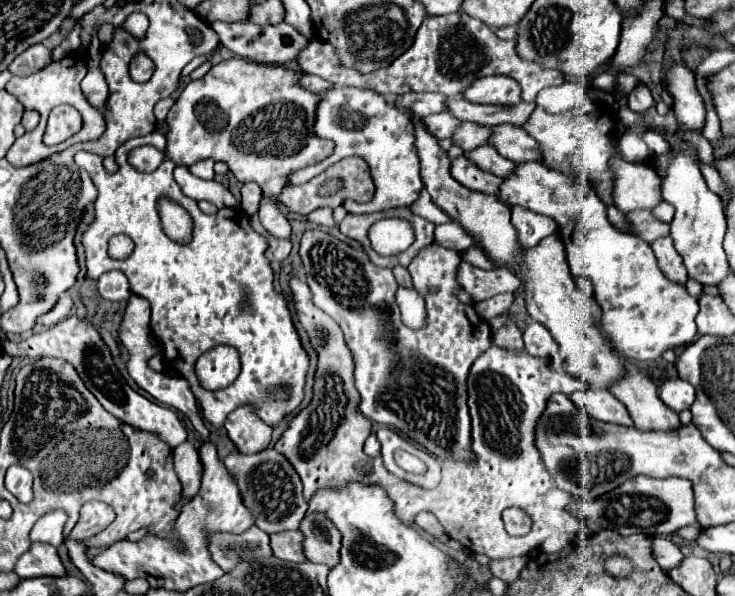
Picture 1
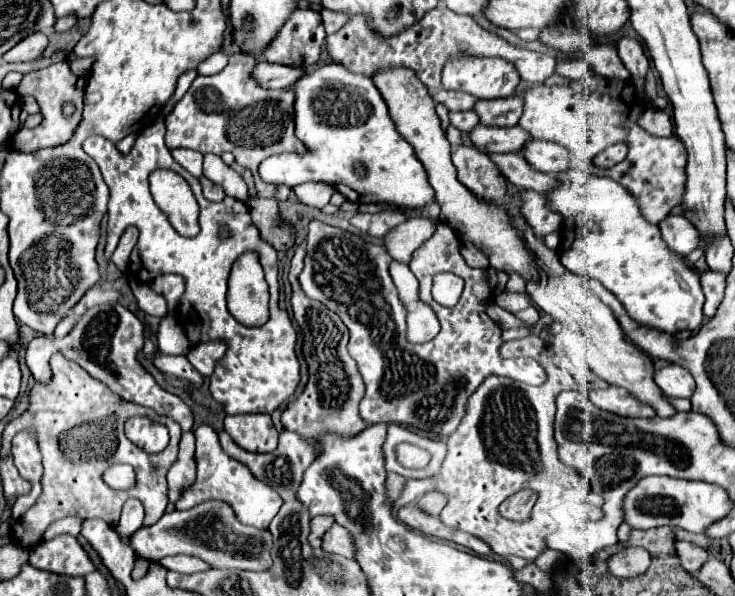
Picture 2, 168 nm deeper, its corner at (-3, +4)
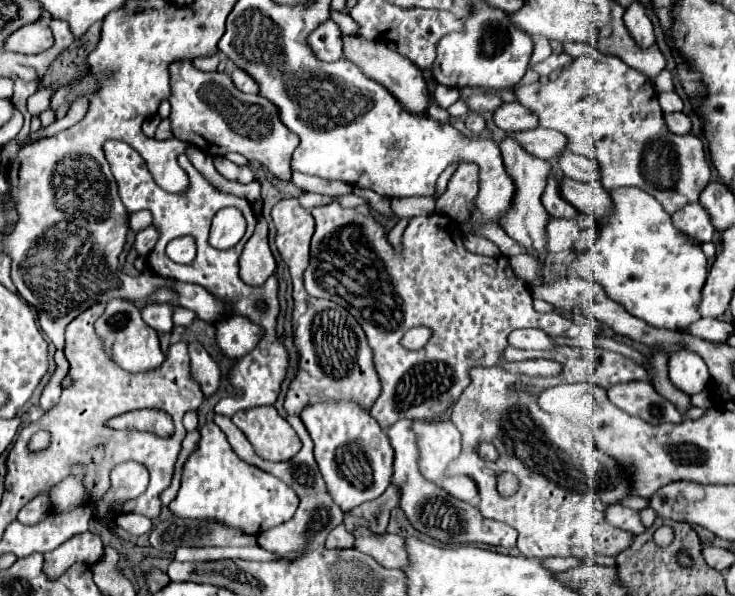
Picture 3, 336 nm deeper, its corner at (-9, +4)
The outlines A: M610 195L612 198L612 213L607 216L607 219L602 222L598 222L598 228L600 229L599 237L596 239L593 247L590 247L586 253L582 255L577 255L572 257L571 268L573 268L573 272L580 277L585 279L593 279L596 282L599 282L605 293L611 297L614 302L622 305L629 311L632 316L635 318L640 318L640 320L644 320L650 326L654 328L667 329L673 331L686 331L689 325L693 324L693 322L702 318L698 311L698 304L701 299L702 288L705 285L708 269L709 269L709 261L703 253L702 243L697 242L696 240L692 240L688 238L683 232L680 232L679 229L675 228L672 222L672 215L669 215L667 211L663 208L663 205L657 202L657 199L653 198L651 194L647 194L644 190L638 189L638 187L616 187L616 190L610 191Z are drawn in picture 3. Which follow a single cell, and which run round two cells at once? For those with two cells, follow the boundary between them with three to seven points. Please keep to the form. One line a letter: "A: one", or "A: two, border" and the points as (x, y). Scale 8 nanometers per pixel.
A: one

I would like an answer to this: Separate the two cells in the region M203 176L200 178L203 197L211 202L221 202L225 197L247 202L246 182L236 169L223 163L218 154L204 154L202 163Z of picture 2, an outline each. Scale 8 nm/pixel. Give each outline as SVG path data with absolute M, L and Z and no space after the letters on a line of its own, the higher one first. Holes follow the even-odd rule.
M204 154L202 163L202 173L205 178L221 186L226 194L226 197L235 198L241 202L247 202L247 186L246 182L236 169L231 169L227 164L223 163L218 154Z
M201 176L200 184L202 187L203 197L211 202L221 202L226 197L225 192L221 186L217 186L217 184L213 184L213 182L209 181L205 176Z

